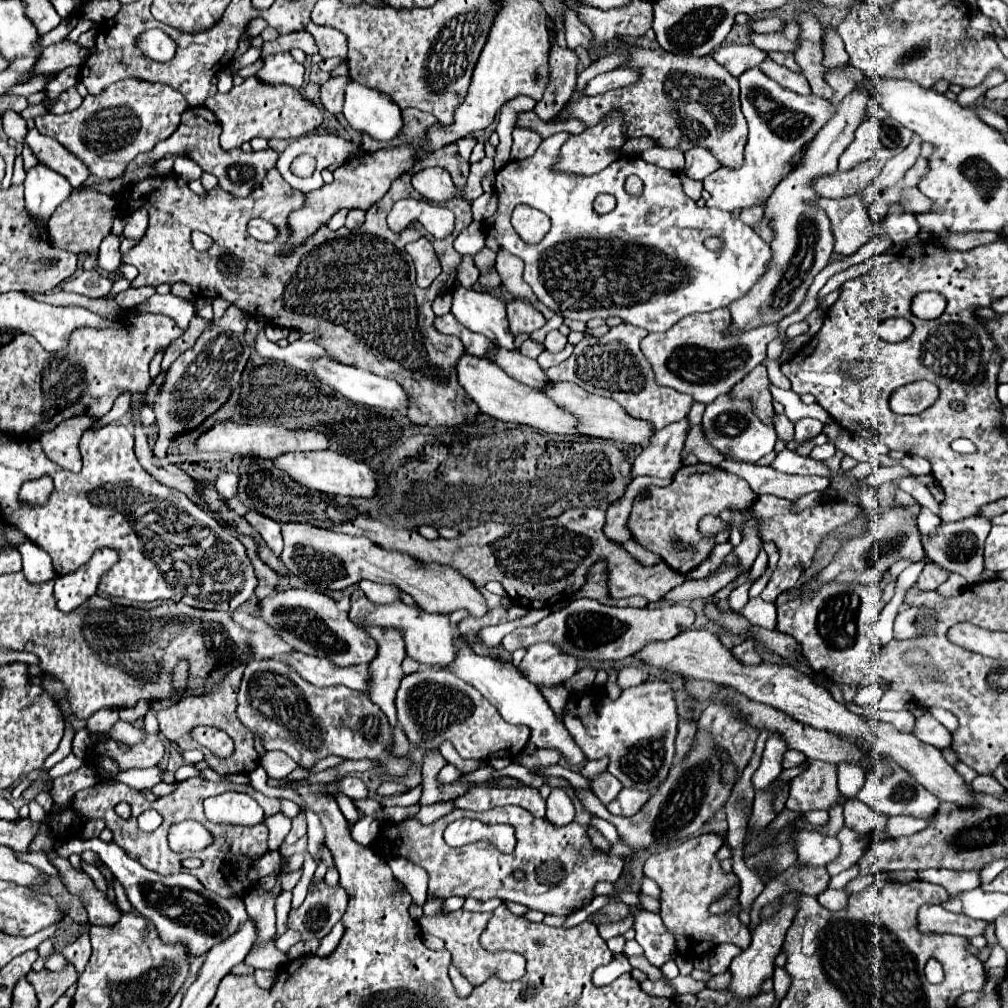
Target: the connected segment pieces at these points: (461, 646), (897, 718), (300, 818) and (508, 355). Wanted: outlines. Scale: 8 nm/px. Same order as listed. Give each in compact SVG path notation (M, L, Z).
M461 635L455 637L455 647L457 647L455 661L445 669L455 673L465 683L473 685L481 695L485 695L485 699L489 699L499 709L501 717L507 723L527 725L533 733L531 739L537 747L559 749L567 757L569 765L573 765L573 767L585 759L583 751L577 747L575 739L569 735L563 721L555 717L555 713L551 711L551 707L547 705L547 701L539 693L539 689L535 685L531 685L525 677L521 677L513 663L501 663L501 659L493 659L493 655L477 655L477 651L473 651L473 647L469 647L469 643L465 639L461 639Z
M885 711L881 719L889 721L891 725L895 725L899 731L905 731L905 733L911 733L913 723L915 723L915 717L911 711Z
M301 809L301 813L297 817L293 817L293 827L291 827L289 835L285 837L285 843L295 843L305 833L307 833L307 817L305 817L305 809Z
M497 347L497 355L493 355L493 359L489 361L495 361L497 367L501 367L509 377L525 385L531 385L535 389L537 387L543 389L545 383L549 383L549 379L545 377L545 371L537 365L537 361L521 355L519 351L507 351Z

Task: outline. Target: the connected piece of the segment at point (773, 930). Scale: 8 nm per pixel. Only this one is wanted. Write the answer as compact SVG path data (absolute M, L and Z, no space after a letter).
M793 893L785 895L783 899L783 907L779 909L777 915L773 915L771 919L767 921L761 921L759 927L753 931L753 939L751 939L751 945L747 949L743 949L737 957L733 957L731 961L731 967L729 971L733 973L733 981L729 985L729 991L733 991L737 997L753 997L753 995L759 995L761 993L761 983L773 975L773 959L775 955L781 951L781 945L783 945L783 939L785 939L785 933L791 925L791 919L795 915L795 903L793 903Z

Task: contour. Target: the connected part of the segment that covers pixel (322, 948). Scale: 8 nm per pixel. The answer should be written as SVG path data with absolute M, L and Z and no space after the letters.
M339 921L323 939L321 939L321 943L319 943L319 949L317 949L317 953L321 955L321 957L325 957L325 955L331 955L331 951L339 945L339 941L341 941L341 937L343 937L343 923Z

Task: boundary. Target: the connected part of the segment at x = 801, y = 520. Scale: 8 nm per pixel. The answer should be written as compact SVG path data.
M761 495L749 509L751 517L755 517L759 521L757 529L761 535L761 541L767 543L775 543L777 551L779 551L779 563L771 573L771 579L767 583L767 587L761 591L761 599L763 601L775 601L777 595L781 591L789 591L793 587L797 587L799 577L813 565L815 561L815 553L821 547L823 539L835 531L837 527L843 527L847 523L851 523L863 509L855 503L843 503L843 501L827 501L827 503L819 503L813 509L803 509L803 511L795 511L793 503L789 499L781 499L775 495Z

